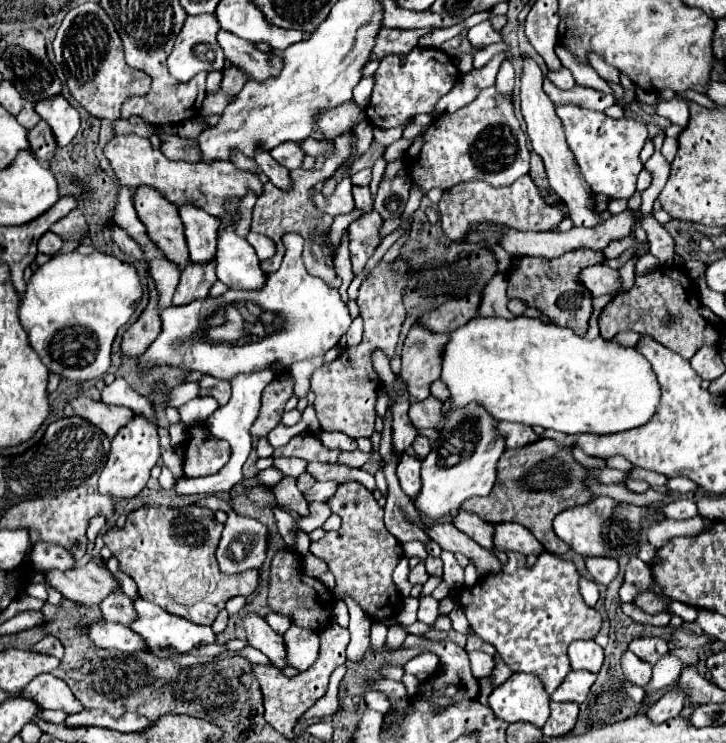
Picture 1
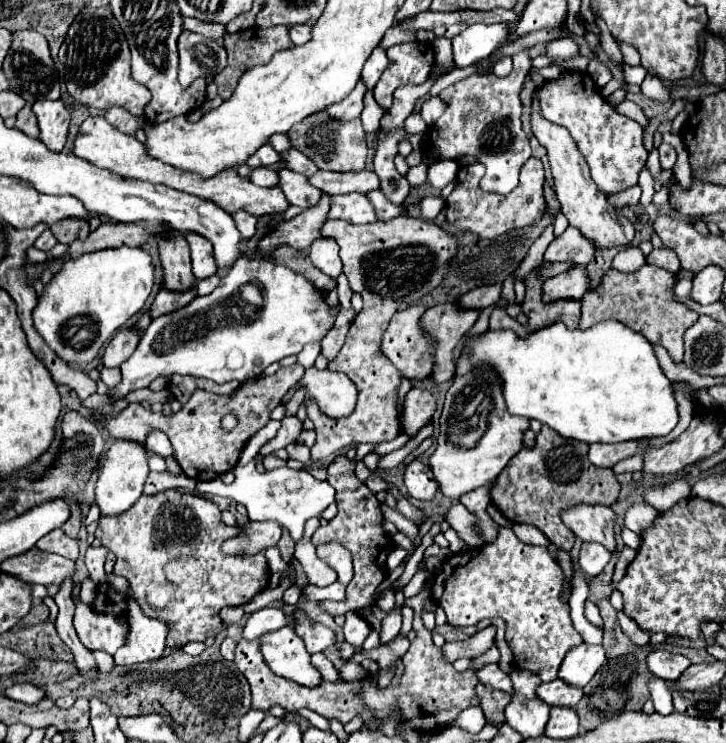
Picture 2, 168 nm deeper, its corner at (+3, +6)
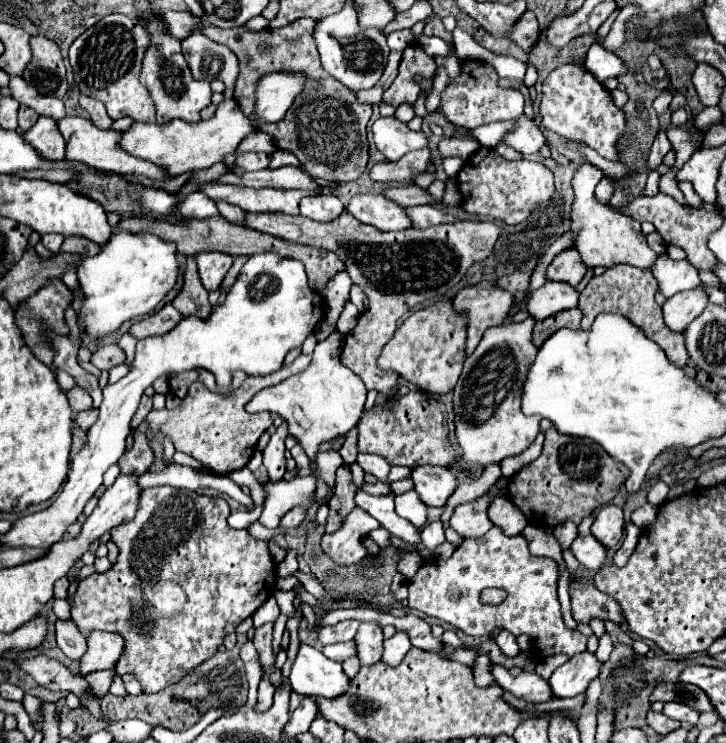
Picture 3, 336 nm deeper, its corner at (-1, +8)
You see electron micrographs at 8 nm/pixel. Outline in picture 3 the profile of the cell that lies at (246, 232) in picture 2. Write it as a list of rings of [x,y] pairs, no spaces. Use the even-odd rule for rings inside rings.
[[[219,200],[219,202],[217,202],[217,208],[219,208],[219,214],[221,214],[225,220],[235,222],[235,224],[241,224],[241,222],[243,222],[245,212],[243,212],[239,206],[233,206],[233,204],[229,204],[229,202]]]

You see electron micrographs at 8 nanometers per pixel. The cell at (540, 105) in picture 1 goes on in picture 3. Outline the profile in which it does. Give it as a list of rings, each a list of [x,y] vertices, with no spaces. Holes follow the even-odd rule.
[[[583,164],[577,168],[573,178],[573,190],[575,190],[575,202],[571,212],[571,230],[577,234],[577,252],[581,254],[585,266],[589,268],[613,268],[617,264],[631,264],[635,268],[647,268],[651,270],[657,254],[647,246],[645,234],[641,232],[641,224],[633,218],[623,216],[617,208],[605,206],[595,200],[595,186],[603,178],[601,170],[593,164]]]

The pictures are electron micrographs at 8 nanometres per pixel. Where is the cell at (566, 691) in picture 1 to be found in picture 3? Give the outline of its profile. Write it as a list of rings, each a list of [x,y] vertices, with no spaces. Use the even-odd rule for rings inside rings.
[[[491,664],[491,676],[505,692],[511,692],[519,700],[525,700],[531,704],[551,700],[551,688],[547,680],[543,680],[535,672],[521,672],[519,676],[511,676],[505,666]]]

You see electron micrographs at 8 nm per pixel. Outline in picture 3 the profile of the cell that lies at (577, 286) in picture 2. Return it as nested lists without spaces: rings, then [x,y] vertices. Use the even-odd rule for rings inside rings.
[[[547,280],[541,288],[529,294],[527,312],[535,322],[539,322],[545,320],[547,316],[553,316],[555,312],[563,312],[577,306],[577,298],[579,292],[569,284]]]

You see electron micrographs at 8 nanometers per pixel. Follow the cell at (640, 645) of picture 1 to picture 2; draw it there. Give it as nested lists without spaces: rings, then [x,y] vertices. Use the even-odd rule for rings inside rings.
[[[651,650],[647,654],[647,668],[651,670],[651,674],[673,682],[679,678],[679,674],[689,666],[691,662],[685,656],[679,654],[671,654],[667,650]]]

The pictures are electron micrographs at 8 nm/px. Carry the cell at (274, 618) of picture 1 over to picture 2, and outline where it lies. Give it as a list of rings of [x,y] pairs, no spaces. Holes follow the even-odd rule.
[[[261,608],[249,616],[243,630],[243,638],[255,640],[259,638],[259,634],[279,630],[283,626],[287,626],[287,622],[285,622],[285,612],[281,608]]]

